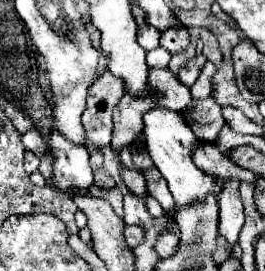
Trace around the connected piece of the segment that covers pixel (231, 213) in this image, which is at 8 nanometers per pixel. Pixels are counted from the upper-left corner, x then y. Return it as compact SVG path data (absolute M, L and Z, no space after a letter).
M225 180L219 196L219 236L227 242L229 250L237 246L243 222L245 214L239 198L239 180Z

